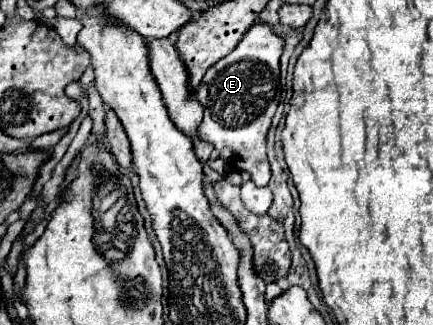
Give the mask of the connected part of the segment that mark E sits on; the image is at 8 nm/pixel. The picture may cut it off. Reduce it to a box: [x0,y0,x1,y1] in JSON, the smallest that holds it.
[195,23,285,187]

